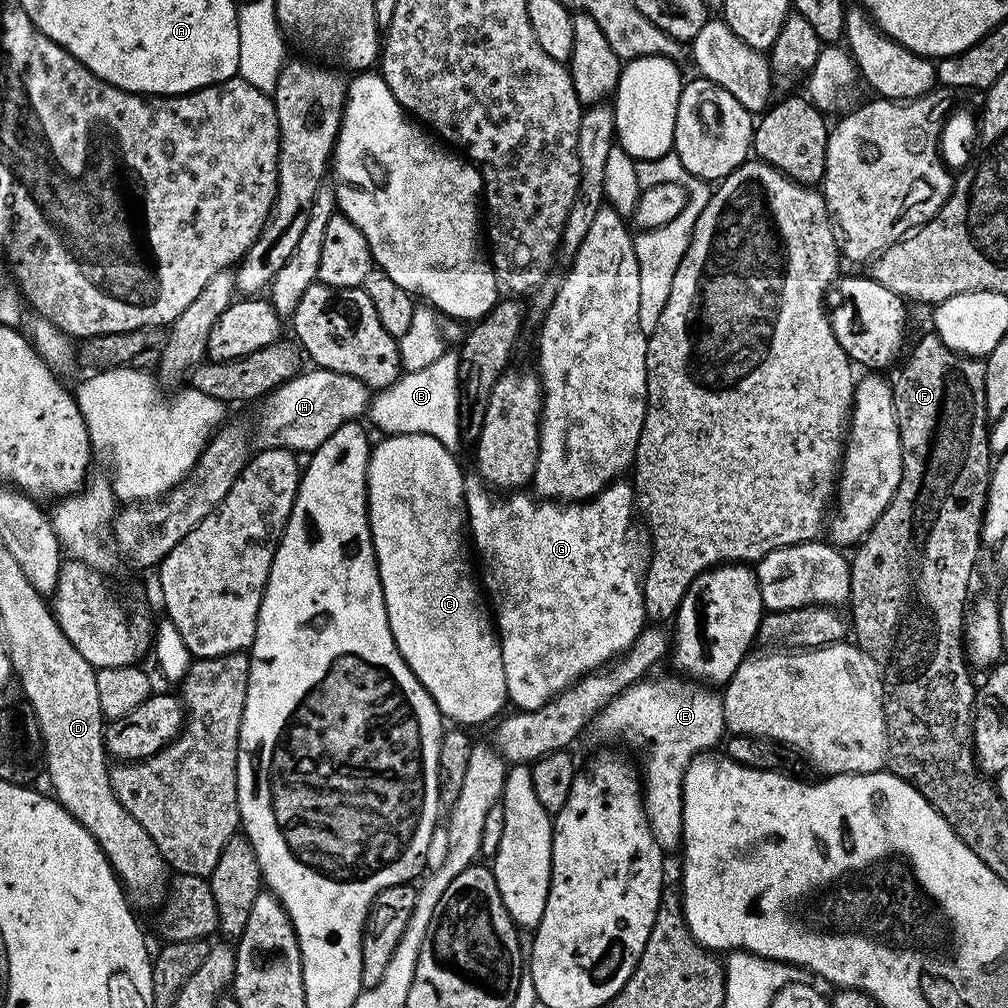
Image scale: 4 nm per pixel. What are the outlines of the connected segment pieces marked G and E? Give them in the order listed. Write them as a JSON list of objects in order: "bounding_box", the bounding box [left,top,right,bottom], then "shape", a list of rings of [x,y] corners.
[{"bounding_box":[464,474,646,711],"shape":[[[468,474],[464,478],[464,506],[466,509],[466,528],[470,533],[470,544],[476,547],[480,555],[482,572],[482,588],[490,601],[494,613],[494,623],[500,637],[502,650],[502,670],[506,670],[506,690],[508,699],[517,709],[534,711],[542,707],[548,700],[554,699],[565,688],[570,687],[580,677],[603,669],[609,662],[616,660],[635,642],[646,627],[644,614],[644,586],[641,569],[636,569],[636,560],[632,557],[632,544],[628,535],[632,532],[632,516],[634,520],[634,488],[631,483],[613,482],[604,488],[597,496],[583,502],[557,502],[554,500],[537,499],[535,495],[524,490],[516,490],[511,494],[501,495],[501,500],[495,500],[479,475]]]},{"bounding_box":[594,680,726,853],"shape":[[[650,680],[633,684],[620,696],[599,712],[594,720],[596,732],[604,740],[612,740],[615,736],[624,735],[632,744],[645,744],[648,747],[648,765],[642,768],[642,795],[644,808],[648,812],[648,825],[652,827],[654,838],[665,853],[681,847],[684,839],[684,775],[690,762],[699,752],[707,752],[717,747],[716,743],[726,736],[724,722],[724,698],[719,691],[708,686],[697,686],[692,682],[680,680]]]}]

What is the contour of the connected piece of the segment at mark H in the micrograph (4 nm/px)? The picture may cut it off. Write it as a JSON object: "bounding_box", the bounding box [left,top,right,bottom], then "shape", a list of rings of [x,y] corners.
{"bounding_box":[254,367,370,454],"shape":[[[313,367],[311,371],[281,384],[263,401],[256,436],[254,432],[255,443],[257,440],[261,449],[288,448],[297,454],[311,454],[334,434],[334,430],[338,430],[338,426],[359,421],[367,413],[370,389],[358,382],[358,378],[325,368]]]}

